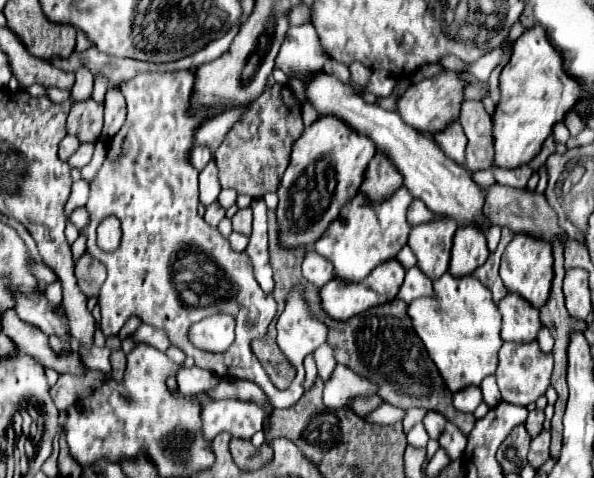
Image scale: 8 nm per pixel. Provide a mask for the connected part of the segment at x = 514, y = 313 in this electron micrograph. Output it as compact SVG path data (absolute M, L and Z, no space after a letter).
M508 293L504 301L498 305L502 315L502 339L512 343L528 343L536 341L538 331L542 327L538 309L534 309L522 297Z

